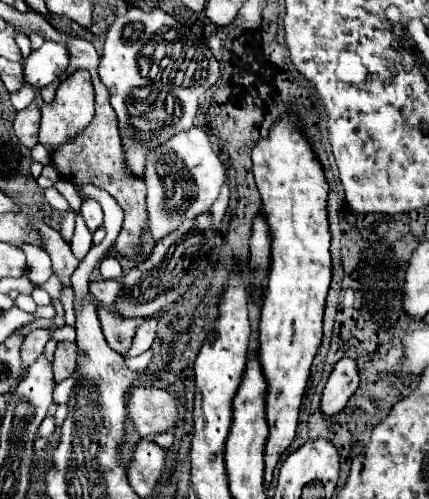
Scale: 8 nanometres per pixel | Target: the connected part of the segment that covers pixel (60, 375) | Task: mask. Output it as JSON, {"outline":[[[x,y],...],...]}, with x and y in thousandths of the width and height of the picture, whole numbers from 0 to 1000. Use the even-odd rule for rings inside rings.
{"outline":[[[138,687],[124,719],[124,747],[128,764],[156,760],[175,743],[175,719],[179,719],[179,691],[175,687]]]}

